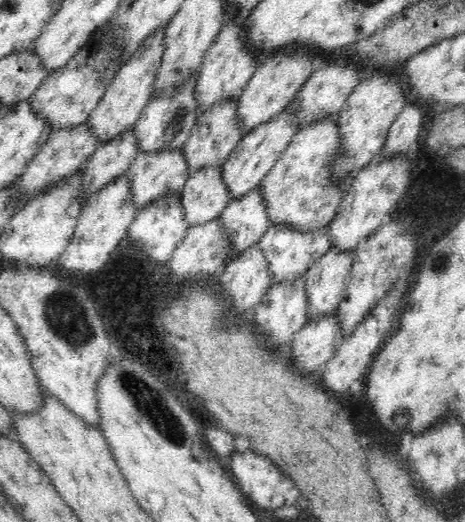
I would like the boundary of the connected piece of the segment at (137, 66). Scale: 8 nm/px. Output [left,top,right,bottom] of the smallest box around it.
[87,27,165,145]

